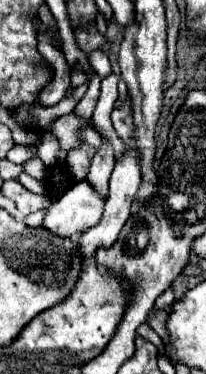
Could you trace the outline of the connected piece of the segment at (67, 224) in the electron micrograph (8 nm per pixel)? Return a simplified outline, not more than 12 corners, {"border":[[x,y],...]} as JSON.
{"border":[[86,180],[50,204],[42,228],[60,238],[96,226],[104,200]]}

